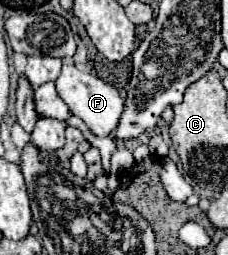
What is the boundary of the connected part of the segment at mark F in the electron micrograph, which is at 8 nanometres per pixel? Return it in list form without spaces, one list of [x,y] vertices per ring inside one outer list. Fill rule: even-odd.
[[[71,61],[63,63],[61,75],[57,77],[55,85],[57,85],[57,91],[59,91],[61,99],[65,99],[65,103],[73,111],[73,115],[77,115],[79,119],[83,119],[85,125],[95,135],[109,135],[109,133],[113,133],[113,129],[119,123],[119,115],[123,111],[123,101],[119,97],[119,91],[113,85],[101,81],[99,77],[95,77],[95,75],[91,75],[87,71],[77,69]]]

